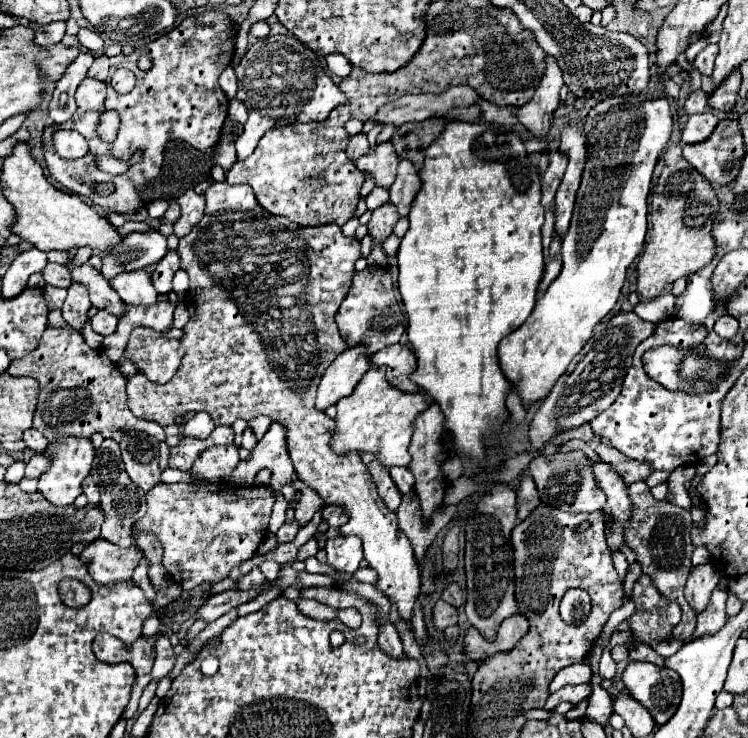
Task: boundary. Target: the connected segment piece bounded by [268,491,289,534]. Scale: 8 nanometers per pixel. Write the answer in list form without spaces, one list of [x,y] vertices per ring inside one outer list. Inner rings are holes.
[[[274,491],[274,494],[276,495],[276,499],[278,499],[278,503],[275,503],[273,506],[268,530],[276,534],[280,526],[285,522],[286,511],[289,504],[285,501],[281,492]]]

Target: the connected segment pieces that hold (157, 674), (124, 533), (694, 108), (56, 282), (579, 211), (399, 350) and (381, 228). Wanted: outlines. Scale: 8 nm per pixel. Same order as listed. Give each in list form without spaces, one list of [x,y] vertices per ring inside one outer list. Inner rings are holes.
[[[160,636],[156,642],[156,662],[152,668],[152,678],[164,678],[172,670],[174,662],[176,662],[176,656],[168,636]]]
[[[102,452],[94,458],[94,464],[92,464],[92,478],[102,494],[102,508],[104,508],[104,514],[106,514],[106,520],[102,524],[102,538],[112,542],[112,544],[118,544],[118,546],[134,546],[132,542],[132,526],[146,514],[146,498],[144,498],[144,492],[140,488],[136,488],[132,484],[132,480],[128,478],[126,470],[124,470],[124,464],[120,458],[114,458],[110,452]]]
[[[696,90],[688,96],[686,104],[684,104],[684,110],[688,114],[702,114],[706,110],[706,102],[708,102],[708,92],[704,90]]]
[[[48,262],[46,268],[42,270],[42,276],[44,276],[46,284],[50,284],[50,286],[68,288],[68,286],[72,284],[72,278],[68,276],[68,268],[64,268],[62,264],[52,264],[52,262]]]
[[[612,96],[586,116],[588,162],[576,196],[570,230],[562,240],[562,272],[536,302],[530,318],[498,346],[498,362],[524,406],[544,400],[572,358],[592,338],[594,326],[614,308],[626,270],[646,238],[652,170],[672,134],[668,100]]]
[[[394,344],[388,348],[382,348],[380,352],[376,352],[376,356],[370,358],[370,362],[374,366],[386,366],[386,376],[388,382],[404,392],[416,392],[420,390],[412,380],[410,374],[416,370],[416,356],[414,352],[404,346],[404,344]]]
[[[384,204],[372,212],[372,220],[368,222],[368,234],[372,236],[374,244],[382,244],[390,234],[394,224],[398,222],[398,212],[392,204]]]

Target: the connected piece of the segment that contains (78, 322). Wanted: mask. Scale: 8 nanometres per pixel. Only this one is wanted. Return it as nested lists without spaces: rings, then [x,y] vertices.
[[[72,284],[68,288],[68,298],[62,306],[62,318],[78,332],[82,332],[84,324],[90,320],[88,318],[88,310],[90,310],[90,300],[88,294],[84,292],[84,288],[80,288],[78,284]]]

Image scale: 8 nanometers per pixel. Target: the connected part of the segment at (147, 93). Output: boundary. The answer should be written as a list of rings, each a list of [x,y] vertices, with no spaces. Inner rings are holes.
[[[204,10],[198,14],[190,14],[184,18],[174,30],[160,36],[158,40],[146,44],[144,48],[136,48],[126,60],[122,60],[114,68],[128,68],[136,74],[136,86],[130,94],[116,94],[112,88],[106,94],[106,108],[114,108],[120,112],[120,132],[114,144],[104,144],[96,134],[96,124],[100,114],[96,110],[78,110],[68,122],[54,124],[44,130],[44,142],[50,144],[54,130],[76,130],[80,132],[90,146],[90,154],[78,160],[64,160],[60,158],[50,146],[44,146],[44,158],[50,176],[68,188],[72,194],[88,196],[96,206],[102,210],[114,210],[118,214],[134,214],[138,206],[142,206],[140,190],[144,190],[146,180],[154,180],[164,160],[178,160],[182,152],[188,154],[190,148],[200,152],[208,152],[218,144],[222,124],[228,116],[228,98],[218,84],[218,76],[234,56],[238,24],[222,10]],[[138,56],[150,56],[154,66],[150,72],[142,72],[136,66]],[[130,148],[134,152],[142,152],[142,160],[134,164],[126,174],[110,176],[96,168],[94,156],[96,154],[112,154],[118,160],[130,160]],[[94,184],[116,184],[118,190],[110,196],[98,196],[92,186]]]

